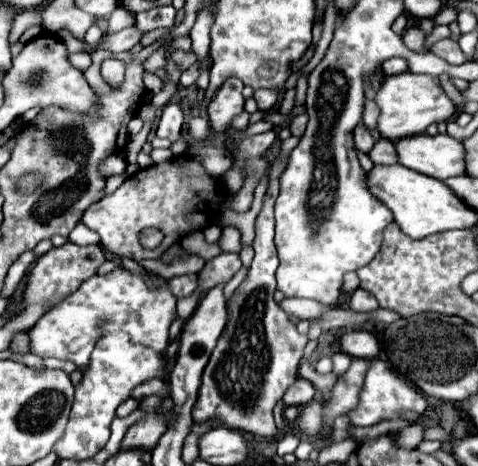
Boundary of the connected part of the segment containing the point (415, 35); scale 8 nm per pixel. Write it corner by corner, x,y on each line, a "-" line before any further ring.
416,26
406,28
404,34
402,34
402,40
404,40
404,44
406,44
410,50
414,50
414,52
424,52
424,32
422,32
420,28
416,28

